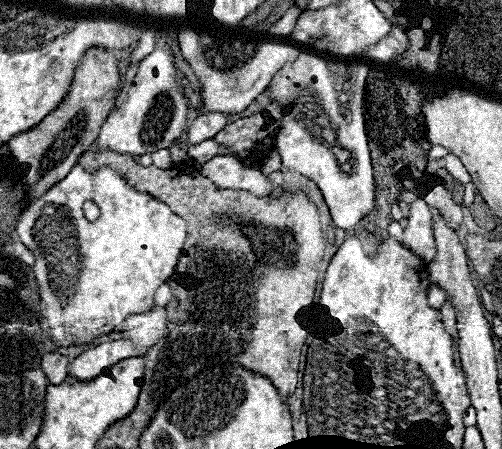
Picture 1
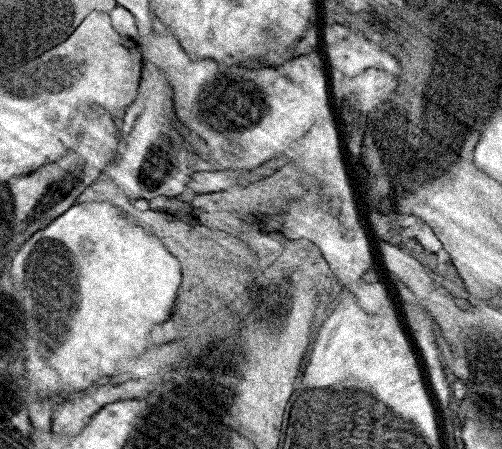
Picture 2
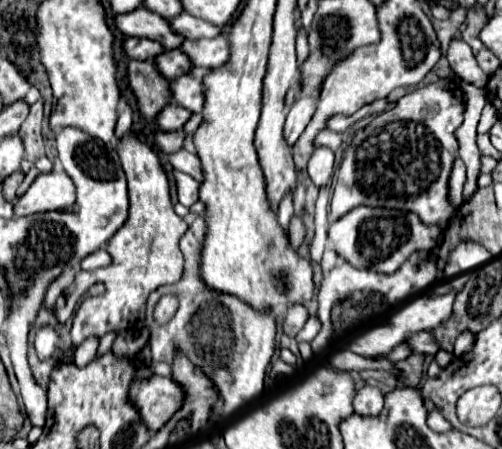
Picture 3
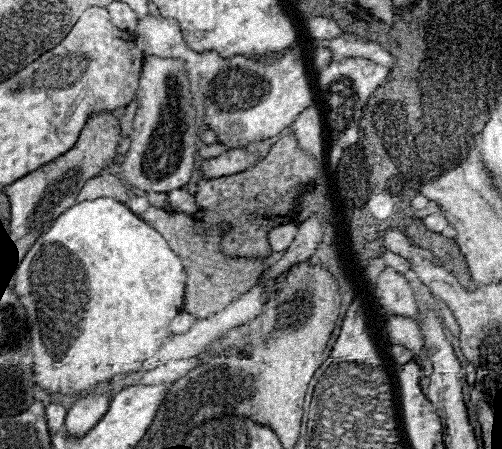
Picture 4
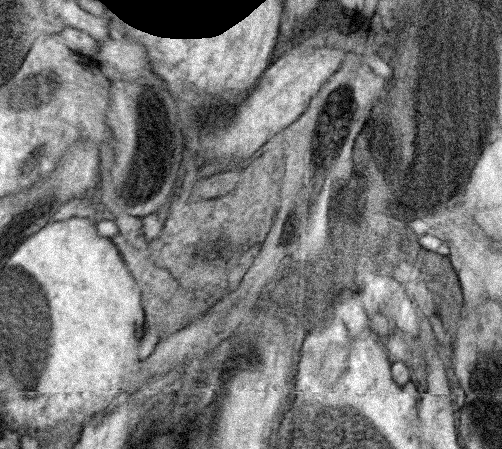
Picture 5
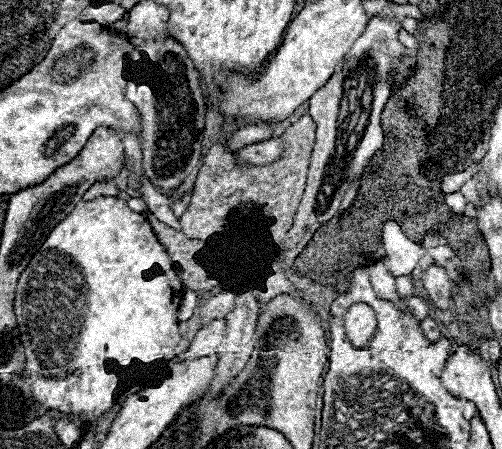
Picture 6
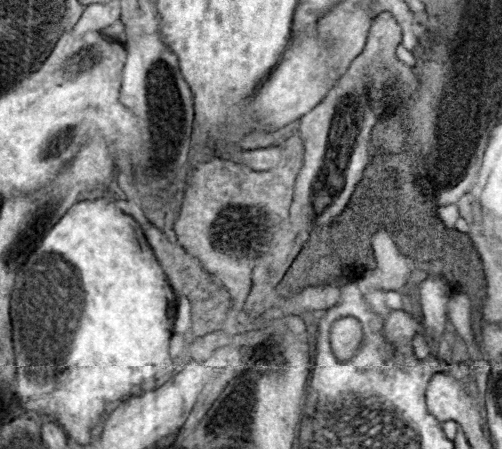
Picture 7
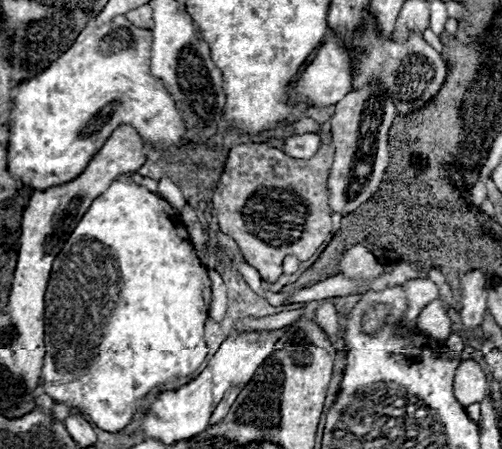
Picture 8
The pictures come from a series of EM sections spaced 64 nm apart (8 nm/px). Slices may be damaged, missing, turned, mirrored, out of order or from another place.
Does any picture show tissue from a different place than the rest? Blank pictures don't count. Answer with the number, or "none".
3

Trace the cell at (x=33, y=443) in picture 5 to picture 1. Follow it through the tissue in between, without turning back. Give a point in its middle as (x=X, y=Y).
(x=56, y=366)

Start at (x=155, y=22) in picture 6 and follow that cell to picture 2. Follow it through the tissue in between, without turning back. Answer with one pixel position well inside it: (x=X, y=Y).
(x=244, y=117)

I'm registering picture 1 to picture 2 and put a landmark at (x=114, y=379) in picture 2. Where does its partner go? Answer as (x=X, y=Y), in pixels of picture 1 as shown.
(x=126, y=335)

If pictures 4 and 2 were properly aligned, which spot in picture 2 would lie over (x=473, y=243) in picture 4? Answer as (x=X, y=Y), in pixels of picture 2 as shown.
(x=470, y=268)

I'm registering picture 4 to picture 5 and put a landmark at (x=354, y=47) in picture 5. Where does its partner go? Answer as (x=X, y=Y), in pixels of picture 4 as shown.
(x=352, y=41)

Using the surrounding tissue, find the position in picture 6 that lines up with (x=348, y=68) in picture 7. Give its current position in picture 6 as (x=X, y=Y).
(x=352, y=48)

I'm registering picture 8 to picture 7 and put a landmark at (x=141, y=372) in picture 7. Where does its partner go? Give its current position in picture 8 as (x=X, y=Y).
(x=175, y=356)

